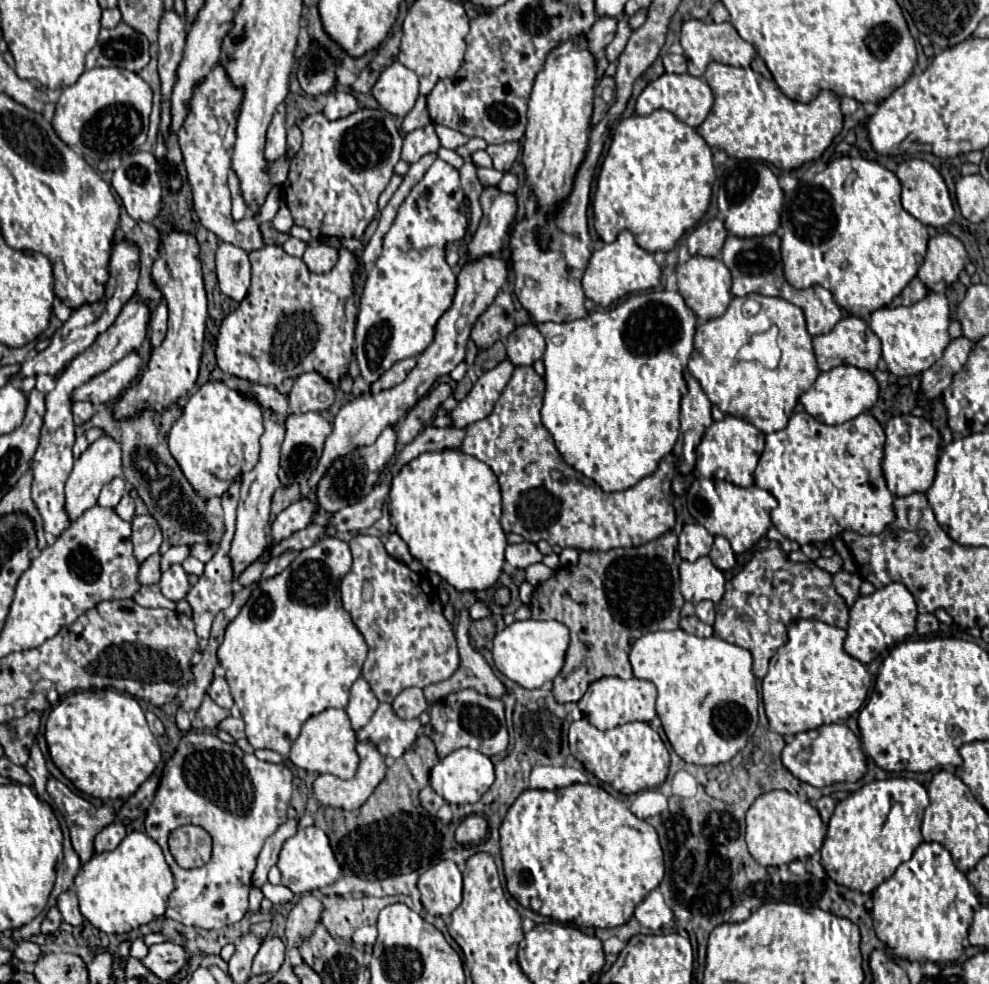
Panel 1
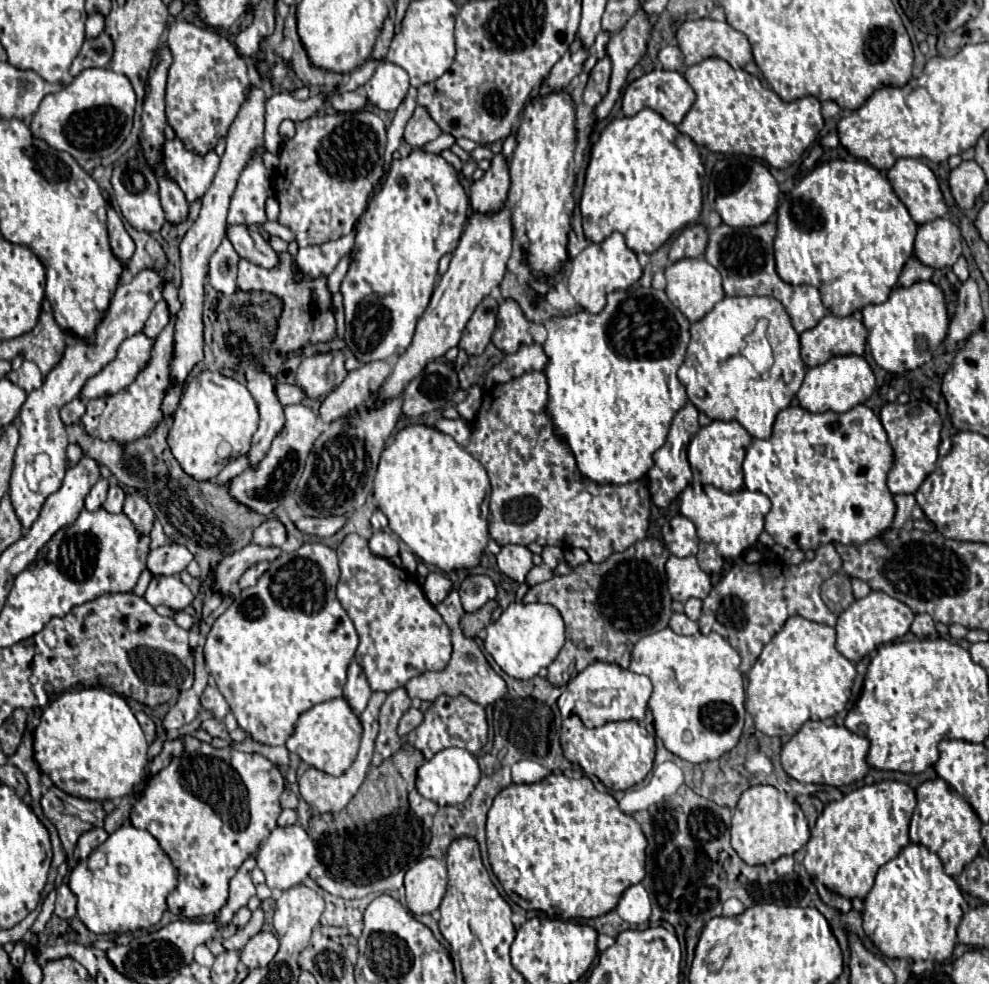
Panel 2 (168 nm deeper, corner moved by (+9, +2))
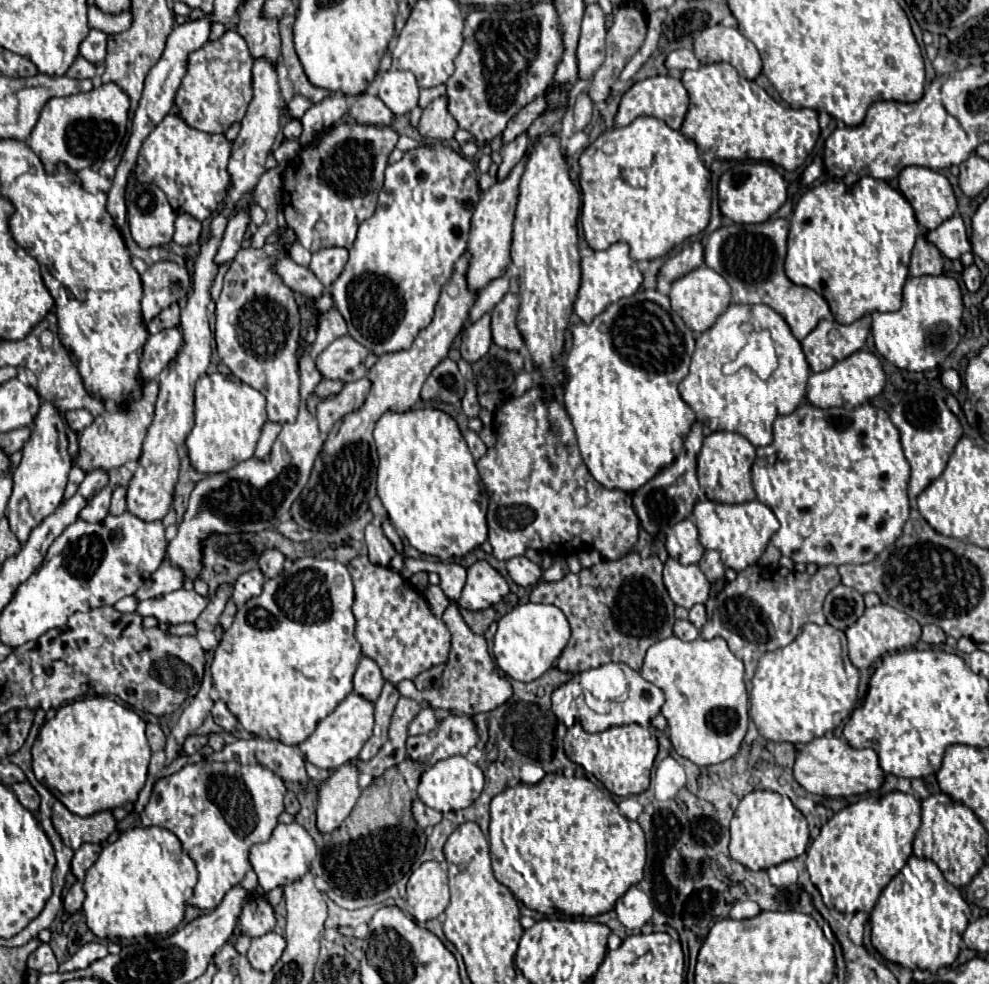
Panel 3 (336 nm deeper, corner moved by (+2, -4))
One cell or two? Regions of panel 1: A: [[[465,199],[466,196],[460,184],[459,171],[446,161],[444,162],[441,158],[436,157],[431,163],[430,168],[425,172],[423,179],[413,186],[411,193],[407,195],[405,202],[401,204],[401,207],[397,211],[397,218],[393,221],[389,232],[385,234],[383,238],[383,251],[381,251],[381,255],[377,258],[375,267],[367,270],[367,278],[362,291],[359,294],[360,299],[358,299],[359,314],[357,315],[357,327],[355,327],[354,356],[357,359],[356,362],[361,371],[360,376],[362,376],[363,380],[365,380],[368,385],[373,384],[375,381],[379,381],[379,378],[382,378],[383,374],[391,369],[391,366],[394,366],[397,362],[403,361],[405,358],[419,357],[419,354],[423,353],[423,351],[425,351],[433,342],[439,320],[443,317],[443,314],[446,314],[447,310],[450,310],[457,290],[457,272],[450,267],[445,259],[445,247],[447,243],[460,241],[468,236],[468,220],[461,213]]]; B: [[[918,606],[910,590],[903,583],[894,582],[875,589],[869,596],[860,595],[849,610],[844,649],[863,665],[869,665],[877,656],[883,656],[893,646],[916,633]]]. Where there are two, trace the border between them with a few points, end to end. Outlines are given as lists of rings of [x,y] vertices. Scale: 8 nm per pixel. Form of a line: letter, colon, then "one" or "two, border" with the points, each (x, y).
A: one
B: one

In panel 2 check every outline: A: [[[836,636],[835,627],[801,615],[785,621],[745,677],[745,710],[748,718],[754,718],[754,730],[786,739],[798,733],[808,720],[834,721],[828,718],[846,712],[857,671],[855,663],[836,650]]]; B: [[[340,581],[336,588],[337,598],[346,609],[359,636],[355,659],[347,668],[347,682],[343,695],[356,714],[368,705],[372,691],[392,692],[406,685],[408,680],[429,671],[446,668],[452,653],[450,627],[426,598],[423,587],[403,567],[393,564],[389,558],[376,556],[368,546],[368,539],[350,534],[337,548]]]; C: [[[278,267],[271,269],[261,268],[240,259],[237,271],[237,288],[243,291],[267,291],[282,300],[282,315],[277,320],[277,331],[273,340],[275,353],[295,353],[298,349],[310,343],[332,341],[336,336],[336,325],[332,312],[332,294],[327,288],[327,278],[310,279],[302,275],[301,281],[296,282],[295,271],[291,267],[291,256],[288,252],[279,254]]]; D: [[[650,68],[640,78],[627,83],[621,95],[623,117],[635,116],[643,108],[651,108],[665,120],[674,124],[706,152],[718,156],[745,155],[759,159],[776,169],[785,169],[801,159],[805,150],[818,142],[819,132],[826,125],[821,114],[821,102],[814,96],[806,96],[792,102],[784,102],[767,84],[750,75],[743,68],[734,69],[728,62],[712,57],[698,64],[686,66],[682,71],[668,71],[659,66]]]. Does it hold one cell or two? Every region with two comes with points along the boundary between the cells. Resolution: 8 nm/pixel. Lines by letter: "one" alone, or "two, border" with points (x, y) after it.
A: one
B: two, border (355, 659), (363, 669), (365, 678), (373, 690)
C: one
D: two, border (683, 72), (683, 78), (693, 91), (695, 100), (677, 126)

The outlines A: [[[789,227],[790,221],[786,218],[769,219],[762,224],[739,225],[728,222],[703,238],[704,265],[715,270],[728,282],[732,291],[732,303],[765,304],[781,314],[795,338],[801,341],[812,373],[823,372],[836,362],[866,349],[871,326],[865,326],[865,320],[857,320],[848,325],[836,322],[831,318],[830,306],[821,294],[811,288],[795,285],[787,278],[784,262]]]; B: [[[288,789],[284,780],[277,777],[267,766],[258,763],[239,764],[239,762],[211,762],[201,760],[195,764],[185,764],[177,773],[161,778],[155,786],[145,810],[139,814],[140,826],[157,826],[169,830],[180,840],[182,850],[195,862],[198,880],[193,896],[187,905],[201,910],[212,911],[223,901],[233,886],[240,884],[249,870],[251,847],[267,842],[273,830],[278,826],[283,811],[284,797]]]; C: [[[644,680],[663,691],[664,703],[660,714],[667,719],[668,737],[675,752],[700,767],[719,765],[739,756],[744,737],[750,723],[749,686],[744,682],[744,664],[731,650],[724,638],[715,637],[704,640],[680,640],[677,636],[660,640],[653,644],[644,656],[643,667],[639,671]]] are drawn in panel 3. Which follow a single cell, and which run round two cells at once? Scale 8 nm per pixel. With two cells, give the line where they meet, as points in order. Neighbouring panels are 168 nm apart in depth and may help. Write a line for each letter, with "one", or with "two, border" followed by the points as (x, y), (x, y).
A: two, border (830, 318), (823, 319), (801, 341)
B: one
C: one

